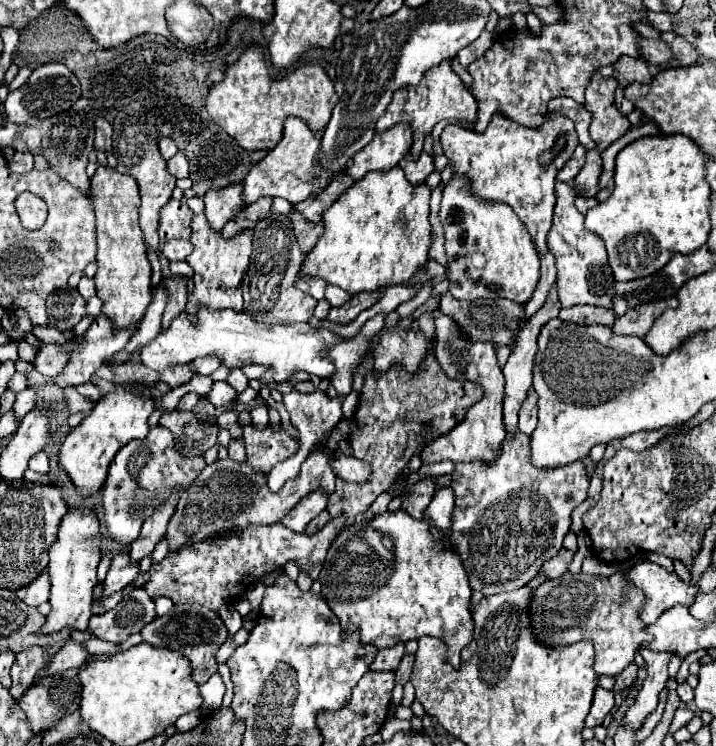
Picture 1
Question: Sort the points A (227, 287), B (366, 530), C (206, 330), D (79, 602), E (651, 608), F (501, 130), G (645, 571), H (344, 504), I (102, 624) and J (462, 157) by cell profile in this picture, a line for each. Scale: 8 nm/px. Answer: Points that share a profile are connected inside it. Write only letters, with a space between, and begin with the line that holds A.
A
B
C
D
E G
F J
H
I

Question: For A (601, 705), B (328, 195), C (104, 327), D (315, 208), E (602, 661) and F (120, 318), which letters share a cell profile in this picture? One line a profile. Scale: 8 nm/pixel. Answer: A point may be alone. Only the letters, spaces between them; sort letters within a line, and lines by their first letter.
A
B D
C
E
F

